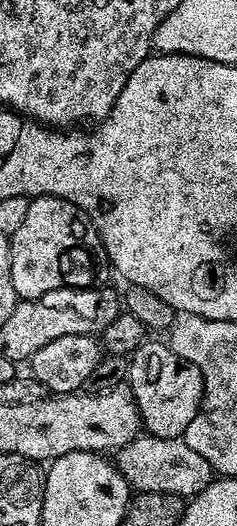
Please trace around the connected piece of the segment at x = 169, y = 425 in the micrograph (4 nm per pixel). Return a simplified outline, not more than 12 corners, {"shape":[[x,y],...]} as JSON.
{"shape":[[167,342],[128,359],[143,430],[178,439],[204,401],[198,365]]}

